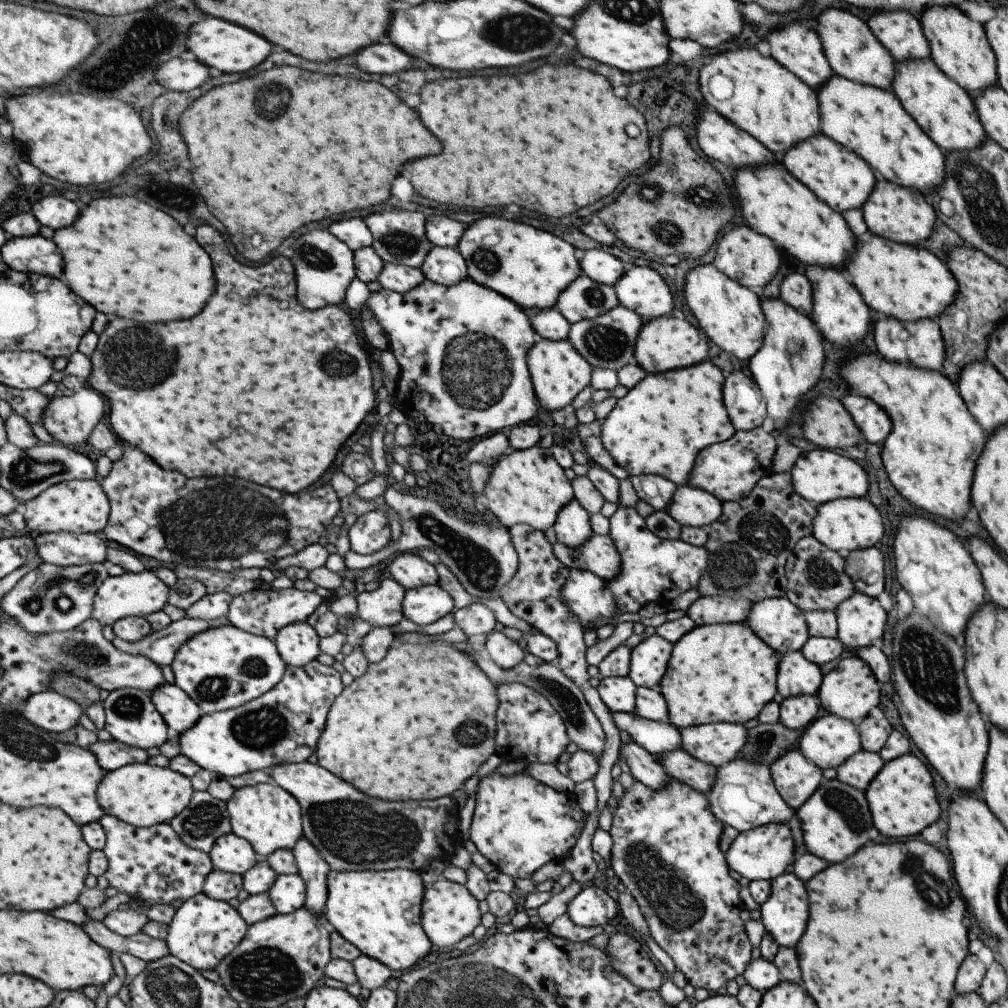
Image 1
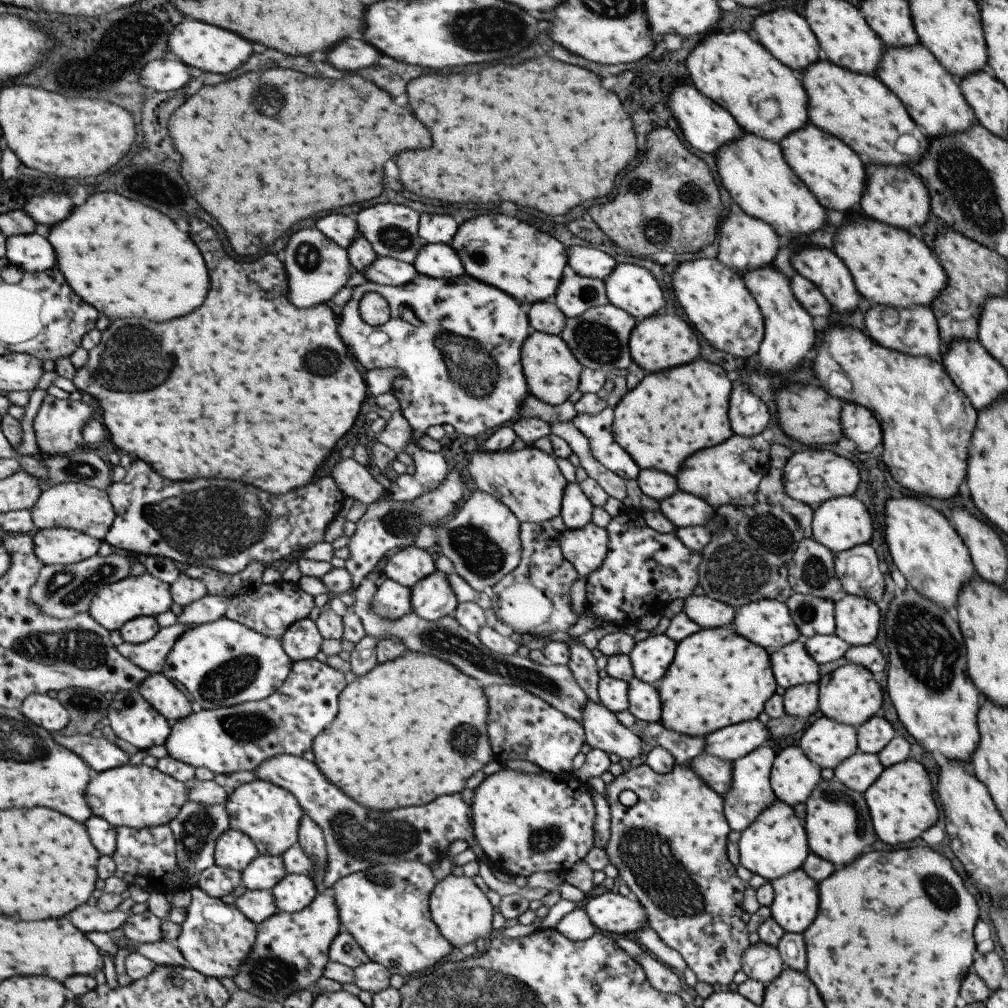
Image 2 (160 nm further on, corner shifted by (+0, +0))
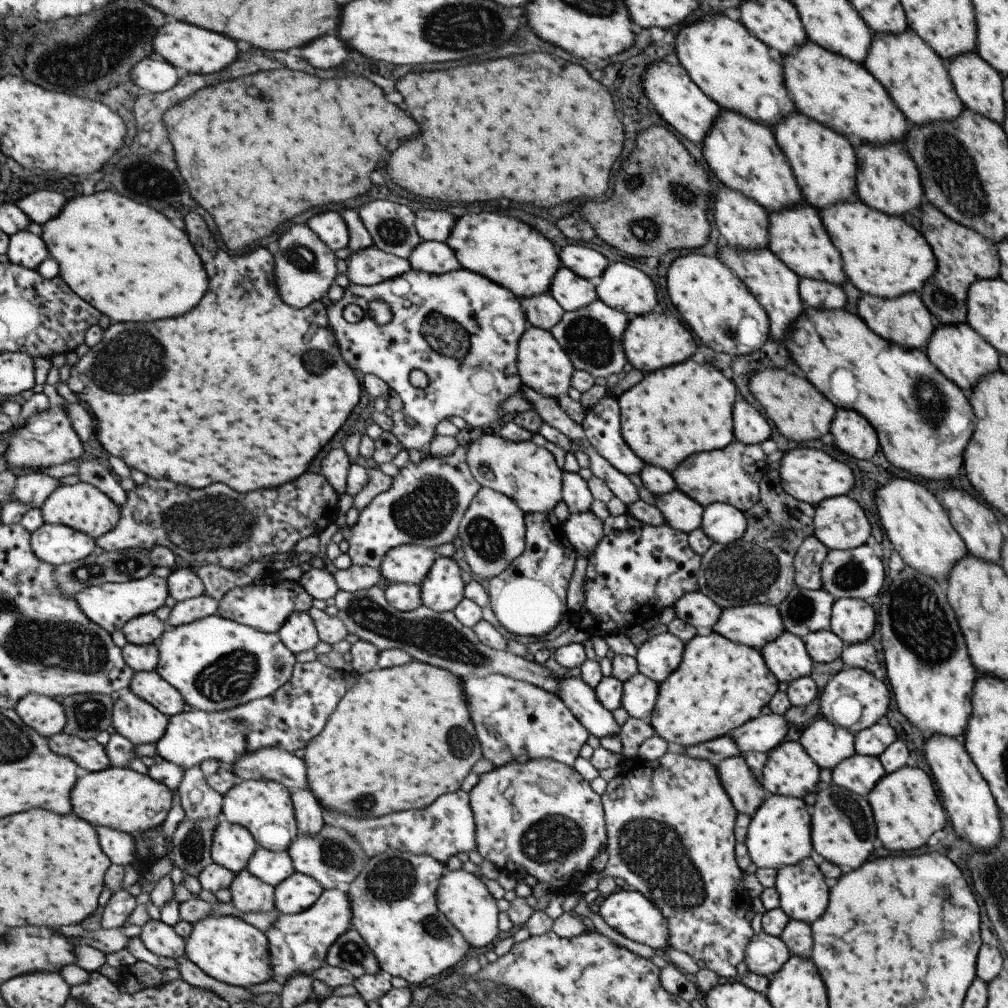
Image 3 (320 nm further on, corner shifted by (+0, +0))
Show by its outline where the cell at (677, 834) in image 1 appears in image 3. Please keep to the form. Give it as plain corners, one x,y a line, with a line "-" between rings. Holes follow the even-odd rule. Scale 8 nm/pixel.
671,746
665,751
665,754
657,760
646,761
639,756
637,758
629,757
629,760
621,760
618,774
606,782
605,791
600,795
602,804
606,837
603,850
607,852
607,862
604,869
600,872
601,876
611,878
621,878
627,886
631,886
635,891
640,892
649,902
652,902
663,915
668,926
668,947
680,950
691,956
698,968
707,968
713,970
720,980
725,980
730,976
735,976
735,966
744,959
744,950
750,938
754,935
745,919
745,912
750,909
751,898
743,886
742,870
737,866
734,855
734,820
736,819
736,810
731,804
727,793
723,790
714,765
708,760
691,758
683,752
682,747

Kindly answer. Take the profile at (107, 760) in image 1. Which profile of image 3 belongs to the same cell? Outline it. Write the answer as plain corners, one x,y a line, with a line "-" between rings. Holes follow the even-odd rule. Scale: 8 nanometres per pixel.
65,732
52,736
50,747
59,755
71,757
82,772
102,771
112,765
112,760
106,751
106,745
97,740
73,737

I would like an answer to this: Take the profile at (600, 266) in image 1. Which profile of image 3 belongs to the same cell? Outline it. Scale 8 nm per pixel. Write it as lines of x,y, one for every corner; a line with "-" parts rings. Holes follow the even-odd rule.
567,244
557,248
557,256
561,266
591,281
595,281
608,265
607,259
599,252
579,244

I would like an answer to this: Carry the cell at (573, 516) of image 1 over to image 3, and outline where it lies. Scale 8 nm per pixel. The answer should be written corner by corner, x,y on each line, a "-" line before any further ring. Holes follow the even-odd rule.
562,471
561,492
569,513
582,513
590,508
592,496
588,484
578,473

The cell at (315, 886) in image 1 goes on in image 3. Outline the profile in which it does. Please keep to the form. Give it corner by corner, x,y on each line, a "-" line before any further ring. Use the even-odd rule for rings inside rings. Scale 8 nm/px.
309,787
300,788
293,790
293,797
300,834
319,834
326,824
324,820
325,810
315,793

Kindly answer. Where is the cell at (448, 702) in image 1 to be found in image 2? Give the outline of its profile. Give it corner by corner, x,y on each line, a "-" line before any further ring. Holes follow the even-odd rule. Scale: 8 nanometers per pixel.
407,651
403,656
392,661
376,664
368,673
356,678
343,687
343,700
338,700
339,720
334,720
317,739
314,740
312,753
314,762
324,772
325,776
341,789
351,800
371,808
374,811
390,811
401,807
414,807
427,804
434,798
451,793
459,793
464,789
465,781
471,774
481,770
482,766
494,759
486,735
487,703
482,688
470,676
465,676
447,661
434,656

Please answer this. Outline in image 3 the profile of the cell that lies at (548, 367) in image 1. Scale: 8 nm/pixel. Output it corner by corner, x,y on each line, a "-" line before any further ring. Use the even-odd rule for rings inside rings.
527,325
525,332
518,340
516,369
523,385
535,389
535,392
546,396
548,399
555,400
565,397
574,371
566,352
563,352
551,333
531,325

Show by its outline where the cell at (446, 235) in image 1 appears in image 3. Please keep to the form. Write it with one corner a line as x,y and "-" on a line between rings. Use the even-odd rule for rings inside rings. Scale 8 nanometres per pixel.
419,209
414,212
414,229
421,241
444,243
456,220
449,212

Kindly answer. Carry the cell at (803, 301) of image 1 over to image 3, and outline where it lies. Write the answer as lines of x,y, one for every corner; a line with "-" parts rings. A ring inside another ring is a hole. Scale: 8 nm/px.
800,279
798,293
802,304
811,308
843,308
845,294
839,286
819,280

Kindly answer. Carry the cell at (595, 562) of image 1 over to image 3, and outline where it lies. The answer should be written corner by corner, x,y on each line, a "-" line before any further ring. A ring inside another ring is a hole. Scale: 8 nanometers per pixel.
590,509
582,513
569,513
562,523
562,531
568,543
577,553
586,557
597,546
602,530
602,520
599,520

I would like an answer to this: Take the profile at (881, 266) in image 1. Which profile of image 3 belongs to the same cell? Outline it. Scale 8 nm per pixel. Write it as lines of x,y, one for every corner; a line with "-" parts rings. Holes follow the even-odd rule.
853,200
853,202
843,202
823,208
821,222
826,233
829,234
831,244
841,254
843,274
861,292
875,294
881,298
891,298
891,294
899,296
903,293
918,293
925,280
932,277
935,272
936,262
927,241
923,240
923,236
915,228
905,224
905,220
899,216
887,216
883,212
875,212
867,208
863,202

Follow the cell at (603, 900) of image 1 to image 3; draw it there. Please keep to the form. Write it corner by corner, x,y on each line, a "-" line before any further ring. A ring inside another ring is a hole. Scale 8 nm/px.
617,888
617,890
605,897
600,905
598,914
609,928
613,928
621,936
629,938
633,942
646,944
653,950
664,950
668,947
668,926
661,911
640,892

